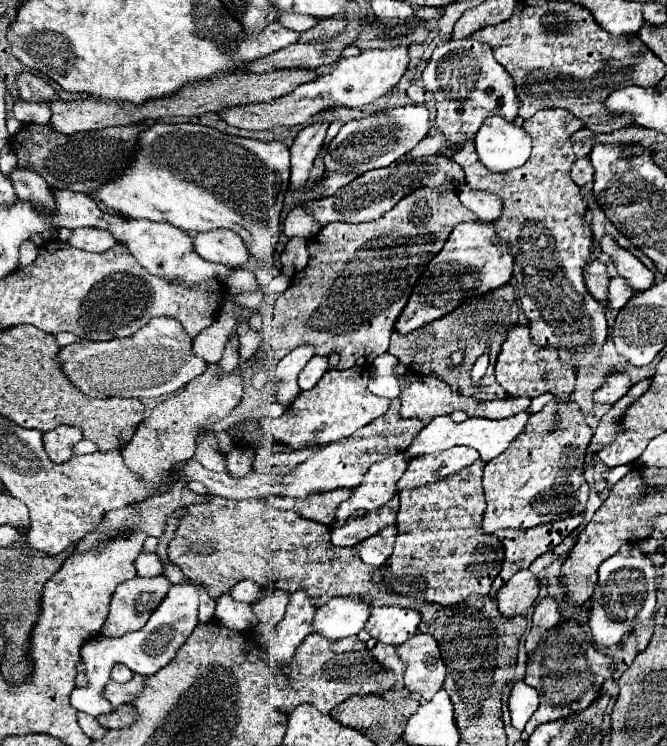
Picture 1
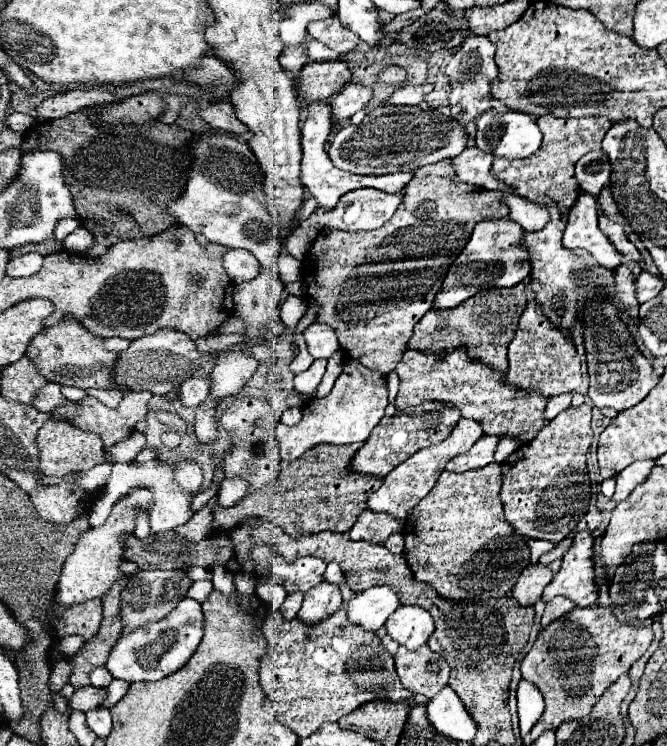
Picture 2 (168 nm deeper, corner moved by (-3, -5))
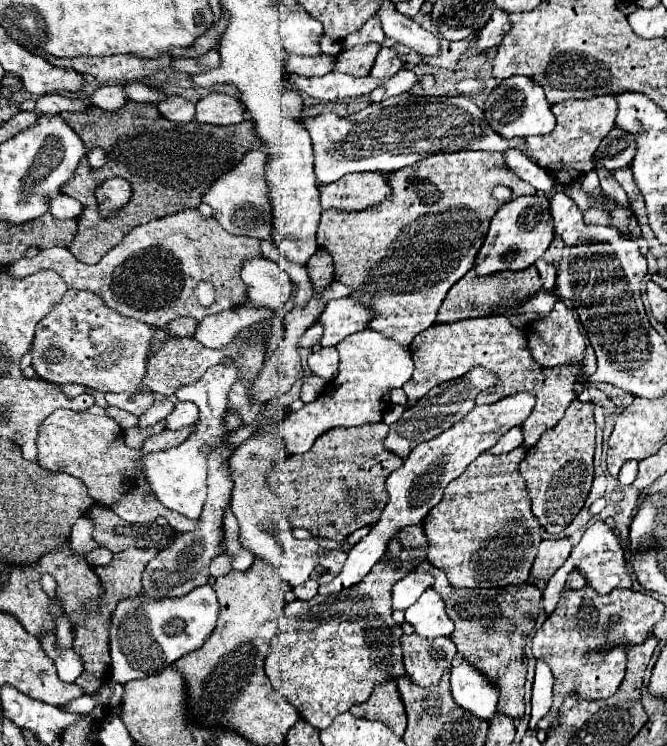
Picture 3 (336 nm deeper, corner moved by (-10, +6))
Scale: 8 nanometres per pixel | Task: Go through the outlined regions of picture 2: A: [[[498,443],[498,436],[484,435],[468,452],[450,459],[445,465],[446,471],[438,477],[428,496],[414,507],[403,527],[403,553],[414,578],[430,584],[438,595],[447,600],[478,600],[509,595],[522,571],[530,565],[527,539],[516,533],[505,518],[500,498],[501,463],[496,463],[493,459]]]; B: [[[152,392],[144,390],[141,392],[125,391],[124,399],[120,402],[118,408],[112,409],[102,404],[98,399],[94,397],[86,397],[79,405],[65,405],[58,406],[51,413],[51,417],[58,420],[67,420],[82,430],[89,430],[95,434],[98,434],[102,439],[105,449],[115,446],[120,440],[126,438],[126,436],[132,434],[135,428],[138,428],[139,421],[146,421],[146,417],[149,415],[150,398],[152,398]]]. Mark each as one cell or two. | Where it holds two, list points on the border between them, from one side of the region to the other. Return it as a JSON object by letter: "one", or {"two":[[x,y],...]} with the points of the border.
{"A":{"two":[[493,462],[462,472],[446,471]]},"B":"one"}

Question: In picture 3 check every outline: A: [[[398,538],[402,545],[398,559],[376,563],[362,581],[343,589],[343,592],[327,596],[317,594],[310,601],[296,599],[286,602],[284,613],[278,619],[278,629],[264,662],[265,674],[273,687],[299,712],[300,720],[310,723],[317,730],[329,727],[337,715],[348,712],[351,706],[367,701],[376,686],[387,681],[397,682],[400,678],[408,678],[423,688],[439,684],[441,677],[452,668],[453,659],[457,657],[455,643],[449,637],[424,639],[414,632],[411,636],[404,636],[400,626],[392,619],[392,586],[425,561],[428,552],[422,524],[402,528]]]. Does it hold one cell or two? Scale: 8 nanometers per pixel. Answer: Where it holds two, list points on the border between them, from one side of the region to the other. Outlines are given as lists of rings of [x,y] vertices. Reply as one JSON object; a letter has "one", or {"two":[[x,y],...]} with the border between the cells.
{"A":{"two":[[402,635],[400,637],[400,647],[406,677]]}}

